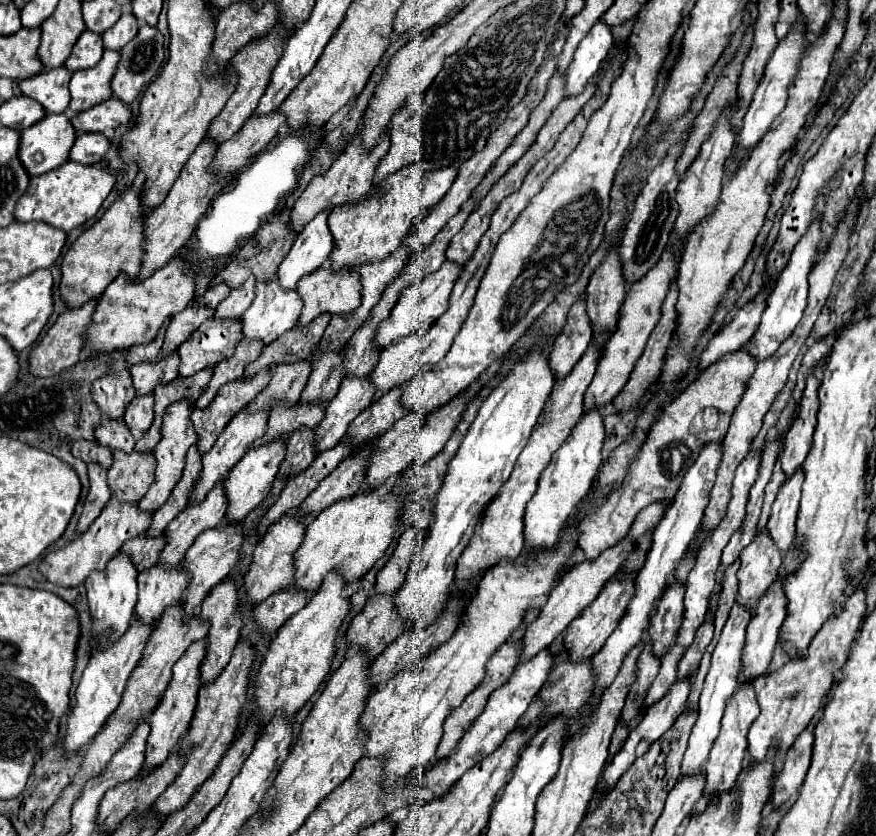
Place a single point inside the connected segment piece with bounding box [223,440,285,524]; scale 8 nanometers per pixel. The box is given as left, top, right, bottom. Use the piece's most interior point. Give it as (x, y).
(247, 484)

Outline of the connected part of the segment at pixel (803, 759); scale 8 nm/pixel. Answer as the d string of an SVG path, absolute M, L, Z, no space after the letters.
M807 728L799 734L795 744L787 752L783 770L779 778L773 782L773 806L775 808L791 802L791 798L799 794L799 788L811 764L811 750L813 750L813 730Z

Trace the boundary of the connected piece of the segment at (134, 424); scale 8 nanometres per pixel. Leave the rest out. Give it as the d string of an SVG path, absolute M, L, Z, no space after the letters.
M137 396L129 406L125 414L125 424L131 430L133 436L143 436L149 426L153 424L153 396Z

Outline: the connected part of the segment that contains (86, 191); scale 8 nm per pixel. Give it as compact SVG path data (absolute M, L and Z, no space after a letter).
M65 162L57 170L47 174L35 176L29 180L25 194L17 200L15 206L15 220L17 222L31 222L41 220L49 226L61 228L65 232L81 226L89 218L97 214L103 200L115 186L115 178L99 166L83 166L77 162Z

